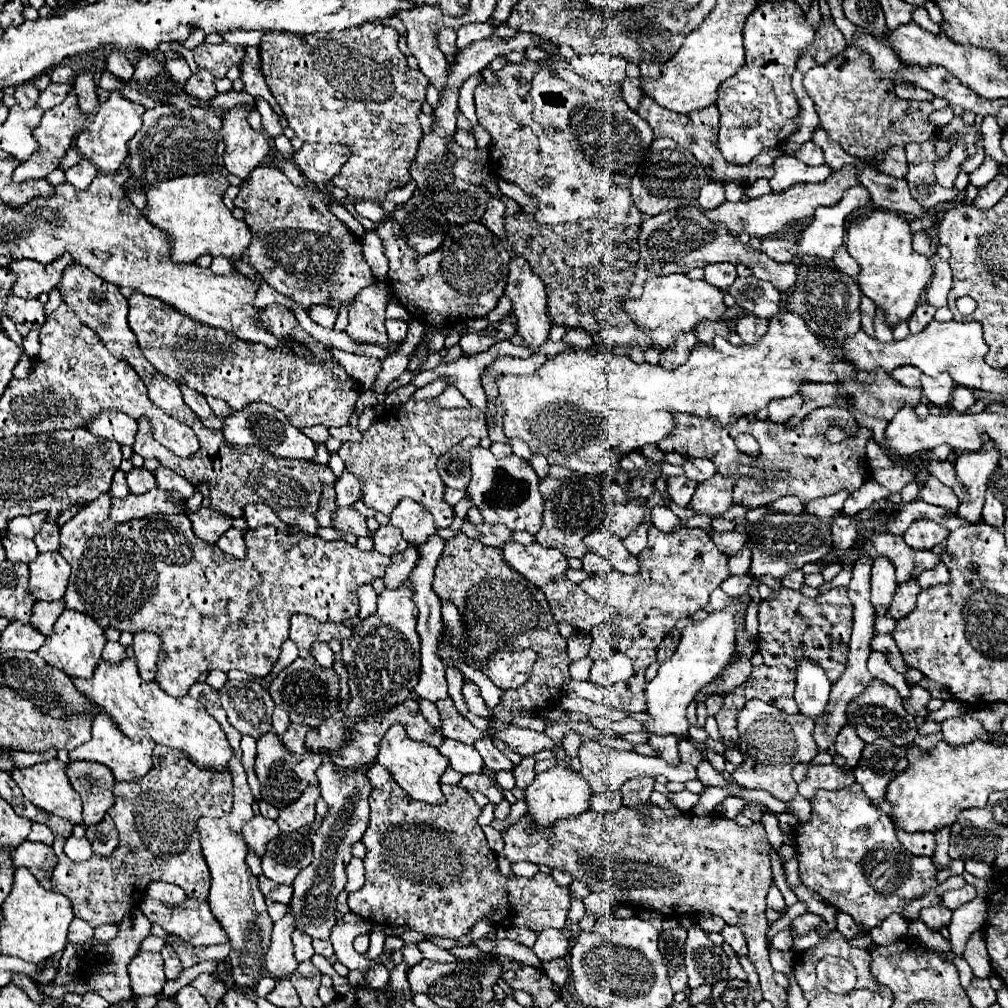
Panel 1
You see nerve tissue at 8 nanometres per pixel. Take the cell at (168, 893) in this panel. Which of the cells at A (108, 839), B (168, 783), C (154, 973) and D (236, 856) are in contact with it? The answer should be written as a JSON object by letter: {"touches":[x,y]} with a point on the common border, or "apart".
{"A":"apart","B":{"touches":[165,881]},"C":"apart","D":"apart"}

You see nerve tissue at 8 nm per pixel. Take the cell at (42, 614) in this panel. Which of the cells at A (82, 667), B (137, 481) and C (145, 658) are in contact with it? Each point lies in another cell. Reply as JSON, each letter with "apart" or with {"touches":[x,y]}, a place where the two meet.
{"A":{"touches":[55,622]},"B":"apart","C":"apart"}

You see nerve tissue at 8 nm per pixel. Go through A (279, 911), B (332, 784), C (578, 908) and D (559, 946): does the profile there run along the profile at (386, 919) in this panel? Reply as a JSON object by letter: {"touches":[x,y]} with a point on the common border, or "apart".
{"A":"apart","B":{"touches":[368,801]},"C":{"touches":[569,909]},"D":{"touches":[550,927]}}

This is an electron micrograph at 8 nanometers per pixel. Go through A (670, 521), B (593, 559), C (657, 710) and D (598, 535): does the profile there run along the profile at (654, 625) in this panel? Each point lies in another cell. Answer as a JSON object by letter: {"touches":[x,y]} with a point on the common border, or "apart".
{"A":{"touches":[667,530]},"B":{"touches":[603,570]},"C":{"touches":[645,696]},"D":{"touches":[631,573]}}

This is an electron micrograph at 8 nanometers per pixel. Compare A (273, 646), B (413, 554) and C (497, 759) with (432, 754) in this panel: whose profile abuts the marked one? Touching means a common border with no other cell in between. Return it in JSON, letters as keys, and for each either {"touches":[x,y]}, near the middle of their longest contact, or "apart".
{"A":"apart","B":"apart","C":"apart"}

